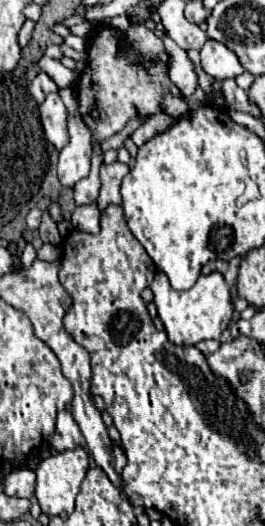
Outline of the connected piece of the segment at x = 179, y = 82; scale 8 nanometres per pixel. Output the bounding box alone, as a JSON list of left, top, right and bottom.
[145,20,197,95]

